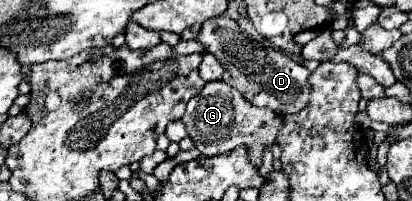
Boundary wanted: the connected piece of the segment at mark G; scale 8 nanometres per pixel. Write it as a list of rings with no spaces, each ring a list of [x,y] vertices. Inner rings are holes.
[[[212,81],[212,83],[206,83],[206,87],[202,89],[200,95],[196,95],[194,99],[188,101],[182,123],[186,125],[186,131],[192,137],[196,149],[204,157],[214,157],[220,153],[228,153],[228,151],[236,149],[238,145],[248,145],[252,161],[256,161],[256,165],[260,165],[264,147],[274,143],[284,121],[272,109],[254,107],[250,101],[244,99],[244,95],[238,89],[230,87],[228,83]]]

